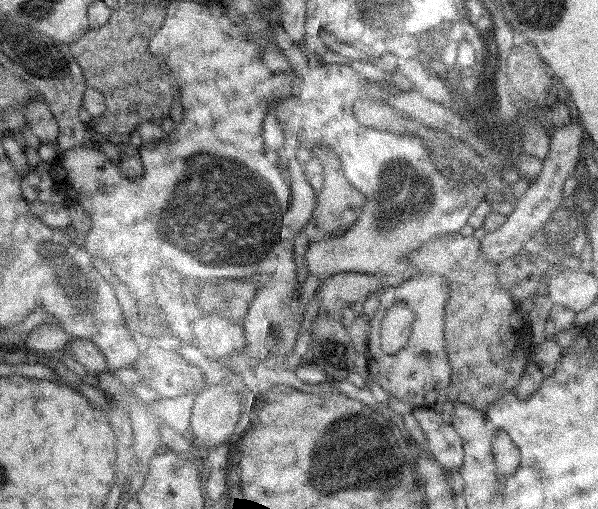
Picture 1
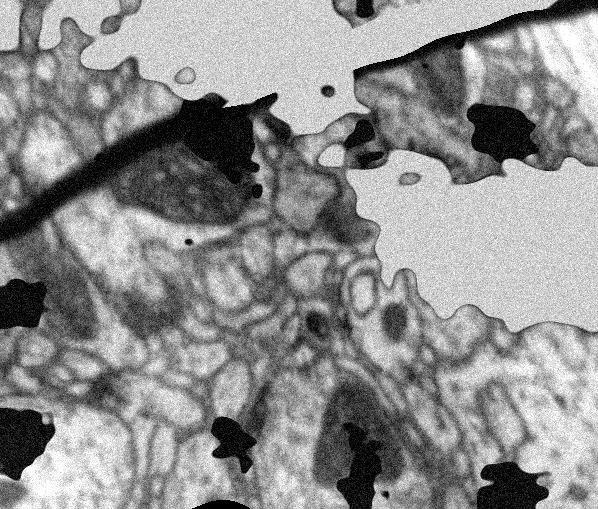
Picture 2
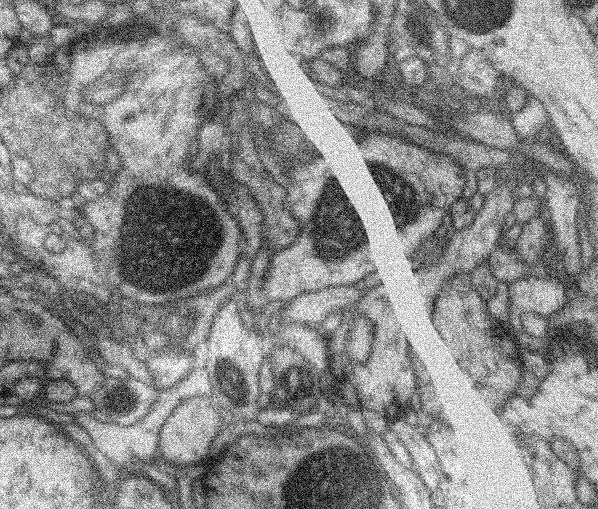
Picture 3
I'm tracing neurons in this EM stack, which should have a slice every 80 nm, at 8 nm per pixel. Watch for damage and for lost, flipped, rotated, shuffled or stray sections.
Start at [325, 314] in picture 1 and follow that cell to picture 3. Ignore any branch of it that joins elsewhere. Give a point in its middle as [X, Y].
[313, 308]

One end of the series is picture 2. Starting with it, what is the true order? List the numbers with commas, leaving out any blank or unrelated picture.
2, 1, 3

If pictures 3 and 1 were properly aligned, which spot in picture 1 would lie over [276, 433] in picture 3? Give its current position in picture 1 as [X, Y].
[309, 391]

